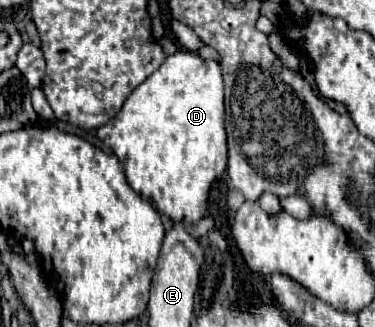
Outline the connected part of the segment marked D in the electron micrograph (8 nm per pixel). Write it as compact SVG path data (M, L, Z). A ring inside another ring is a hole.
M179 50L179 52L171 54L171 56L167 56L165 62L161 64L161 68L155 70L141 86L137 86L137 88L129 94L129 98L127 98L127 102L123 104L121 112L119 112L113 120L109 120L105 126L97 128L97 138L99 138L105 146L109 146L109 148L115 152L115 156L119 158L119 162L121 162L123 168L125 168L125 176L127 176L129 186L131 186L137 194L141 194L143 198L151 200L151 202L157 206L157 210L159 210L161 214L169 216L173 222L195 224L195 222L201 220L201 218L205 216L205 212L207 212L211 186L213 186L217 180L223 180L223 178L225 178L225 170L227 170L225 104L223 104L223 78L221 78L221 66L219 66L219 62L215 62L215 60L205 60L205 58L201 58L197 52L189 52L189 50Z

